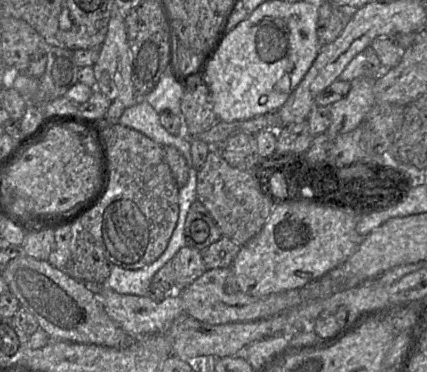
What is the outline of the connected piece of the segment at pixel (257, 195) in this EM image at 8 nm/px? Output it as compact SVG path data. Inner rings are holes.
M212 148L204 165L198 170L197 199L209 211L223 236L240 246L261 231L274 206L274 199L262 191L258 181L251 171L230 166Z

